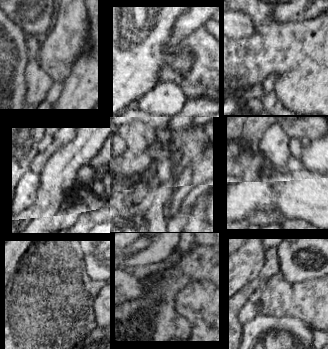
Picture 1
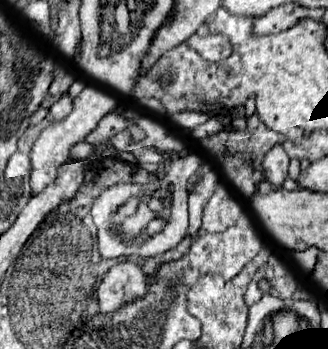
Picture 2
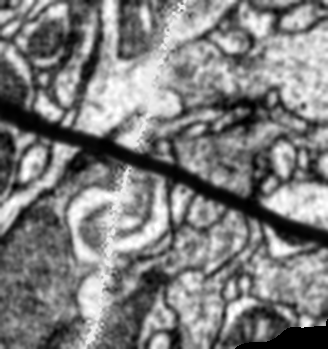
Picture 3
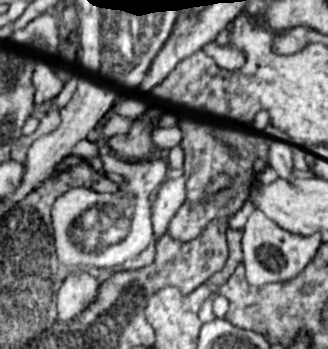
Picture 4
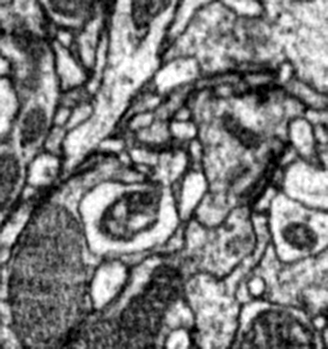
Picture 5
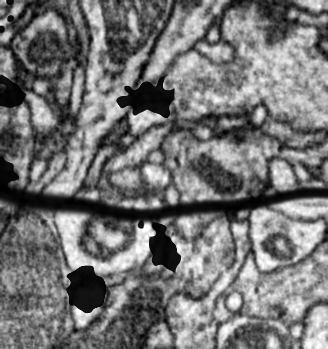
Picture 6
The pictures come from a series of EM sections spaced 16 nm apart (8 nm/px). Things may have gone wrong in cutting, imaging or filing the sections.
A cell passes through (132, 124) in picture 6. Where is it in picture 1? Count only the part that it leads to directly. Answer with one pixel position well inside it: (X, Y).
(167, 99)

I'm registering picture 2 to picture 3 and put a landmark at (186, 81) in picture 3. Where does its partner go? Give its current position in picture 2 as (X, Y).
(167, 89)

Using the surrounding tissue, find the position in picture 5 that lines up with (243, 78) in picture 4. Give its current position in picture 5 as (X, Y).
(265, 26)

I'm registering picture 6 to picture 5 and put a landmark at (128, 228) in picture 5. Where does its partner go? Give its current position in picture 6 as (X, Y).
(105, 248)

